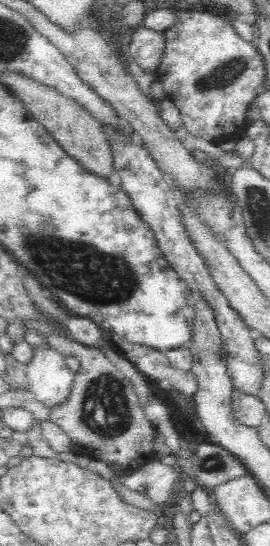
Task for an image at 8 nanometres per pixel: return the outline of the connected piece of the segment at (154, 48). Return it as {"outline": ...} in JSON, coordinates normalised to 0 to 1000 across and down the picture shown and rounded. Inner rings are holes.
{"outline":[[[530,46],[478,55],[478,60],[485,62],[478,104],[504,112],[530,130],[570,137],[607,99],[611,66]]]}

